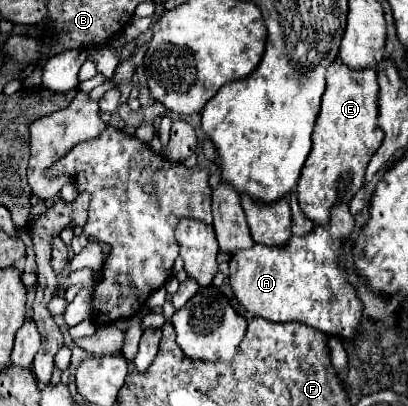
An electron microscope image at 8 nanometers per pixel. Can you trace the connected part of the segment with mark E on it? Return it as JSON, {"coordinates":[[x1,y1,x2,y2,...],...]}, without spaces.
{"coordinates":[[341,59,327,69,327,89,323,93,319,119,315,121,313,149,297,183,299,207,315,225,325,225,331,207,335,203,349,203,363,187,367,163,383,141,383,131,377,125,377,95,375,69,353,71,345,67]]}

